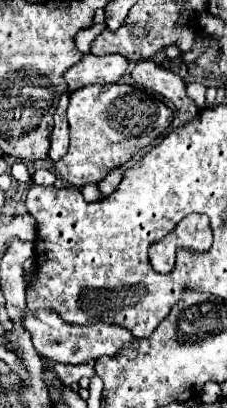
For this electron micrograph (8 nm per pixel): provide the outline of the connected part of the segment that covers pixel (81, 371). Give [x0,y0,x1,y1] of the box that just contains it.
[45,359,95,387]

